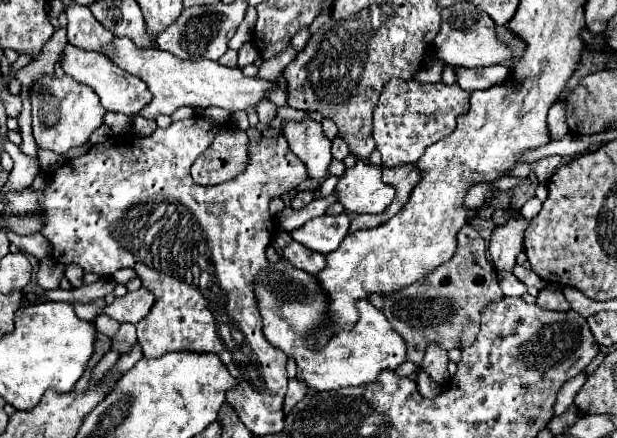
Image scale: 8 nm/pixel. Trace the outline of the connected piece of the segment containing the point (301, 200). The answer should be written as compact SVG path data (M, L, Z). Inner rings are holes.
M310 189L298 191L296 197L292 199L292 209L302 209L302 207L306 207L308 203L312 203L314 199L316 199L316 193L314 193L314 191L310 191Z

